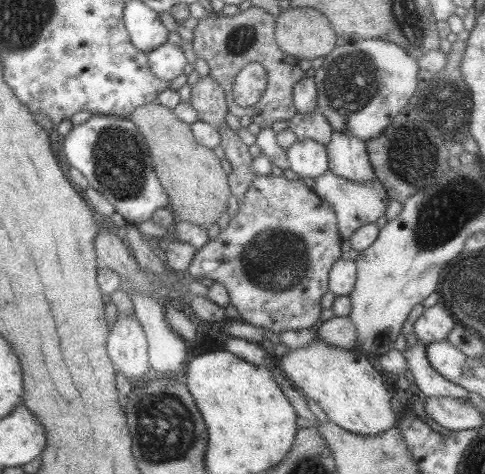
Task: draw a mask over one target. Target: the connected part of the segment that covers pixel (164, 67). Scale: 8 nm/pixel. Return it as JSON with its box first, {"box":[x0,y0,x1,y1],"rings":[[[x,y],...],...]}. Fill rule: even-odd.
{"box":[147,42,188,82],"rings":[[[170,42],[161,44],[147,55],[151,71],[156,75],[156,78],[166,82],[180,76],[186,68],[186,64],[188,64],[182,47]]]}

